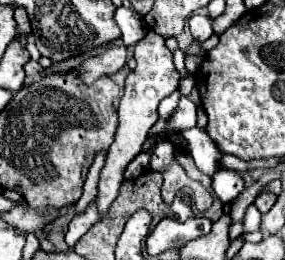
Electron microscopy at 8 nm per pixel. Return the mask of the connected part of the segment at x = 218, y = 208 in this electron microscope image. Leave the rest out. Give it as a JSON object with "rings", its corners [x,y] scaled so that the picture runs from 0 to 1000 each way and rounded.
{"rings":[[[751,750],[751,773],[744,792],[719,815],[709,819],[716,835],[744,846],[744,854],[758,854],[779,823],[786,823],[786,792],[779,792],[779,777],[772,777],[772,762],[761,762]]]}

